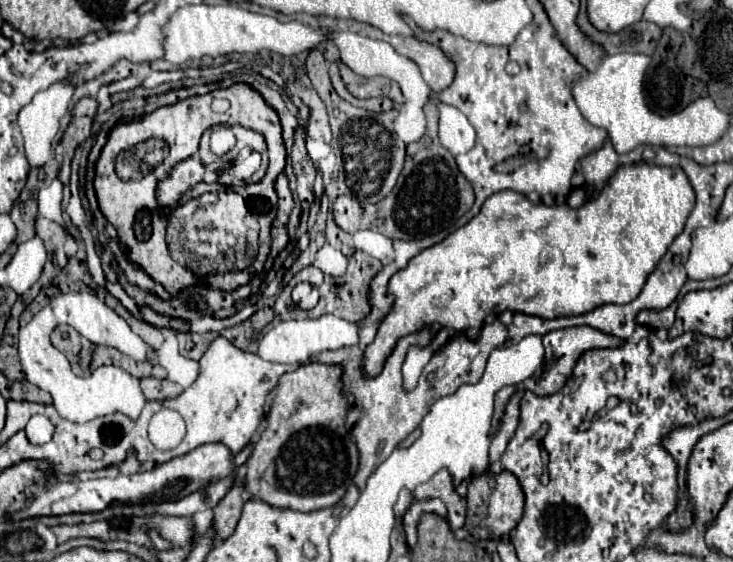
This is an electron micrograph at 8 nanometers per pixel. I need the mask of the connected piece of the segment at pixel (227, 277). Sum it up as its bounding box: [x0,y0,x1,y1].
[210,270,250,292]

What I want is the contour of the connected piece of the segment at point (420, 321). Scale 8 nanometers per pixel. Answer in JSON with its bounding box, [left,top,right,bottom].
[364,162,696,376]

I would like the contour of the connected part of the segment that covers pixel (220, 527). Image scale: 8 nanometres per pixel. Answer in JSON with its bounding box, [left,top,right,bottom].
[212,480,244,540]

